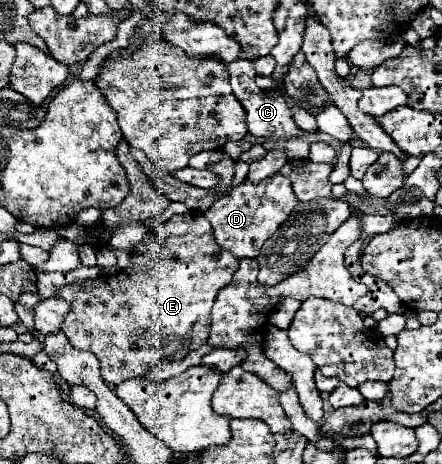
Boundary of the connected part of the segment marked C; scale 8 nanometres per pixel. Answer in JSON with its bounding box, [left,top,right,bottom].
[228,60,306,138]

